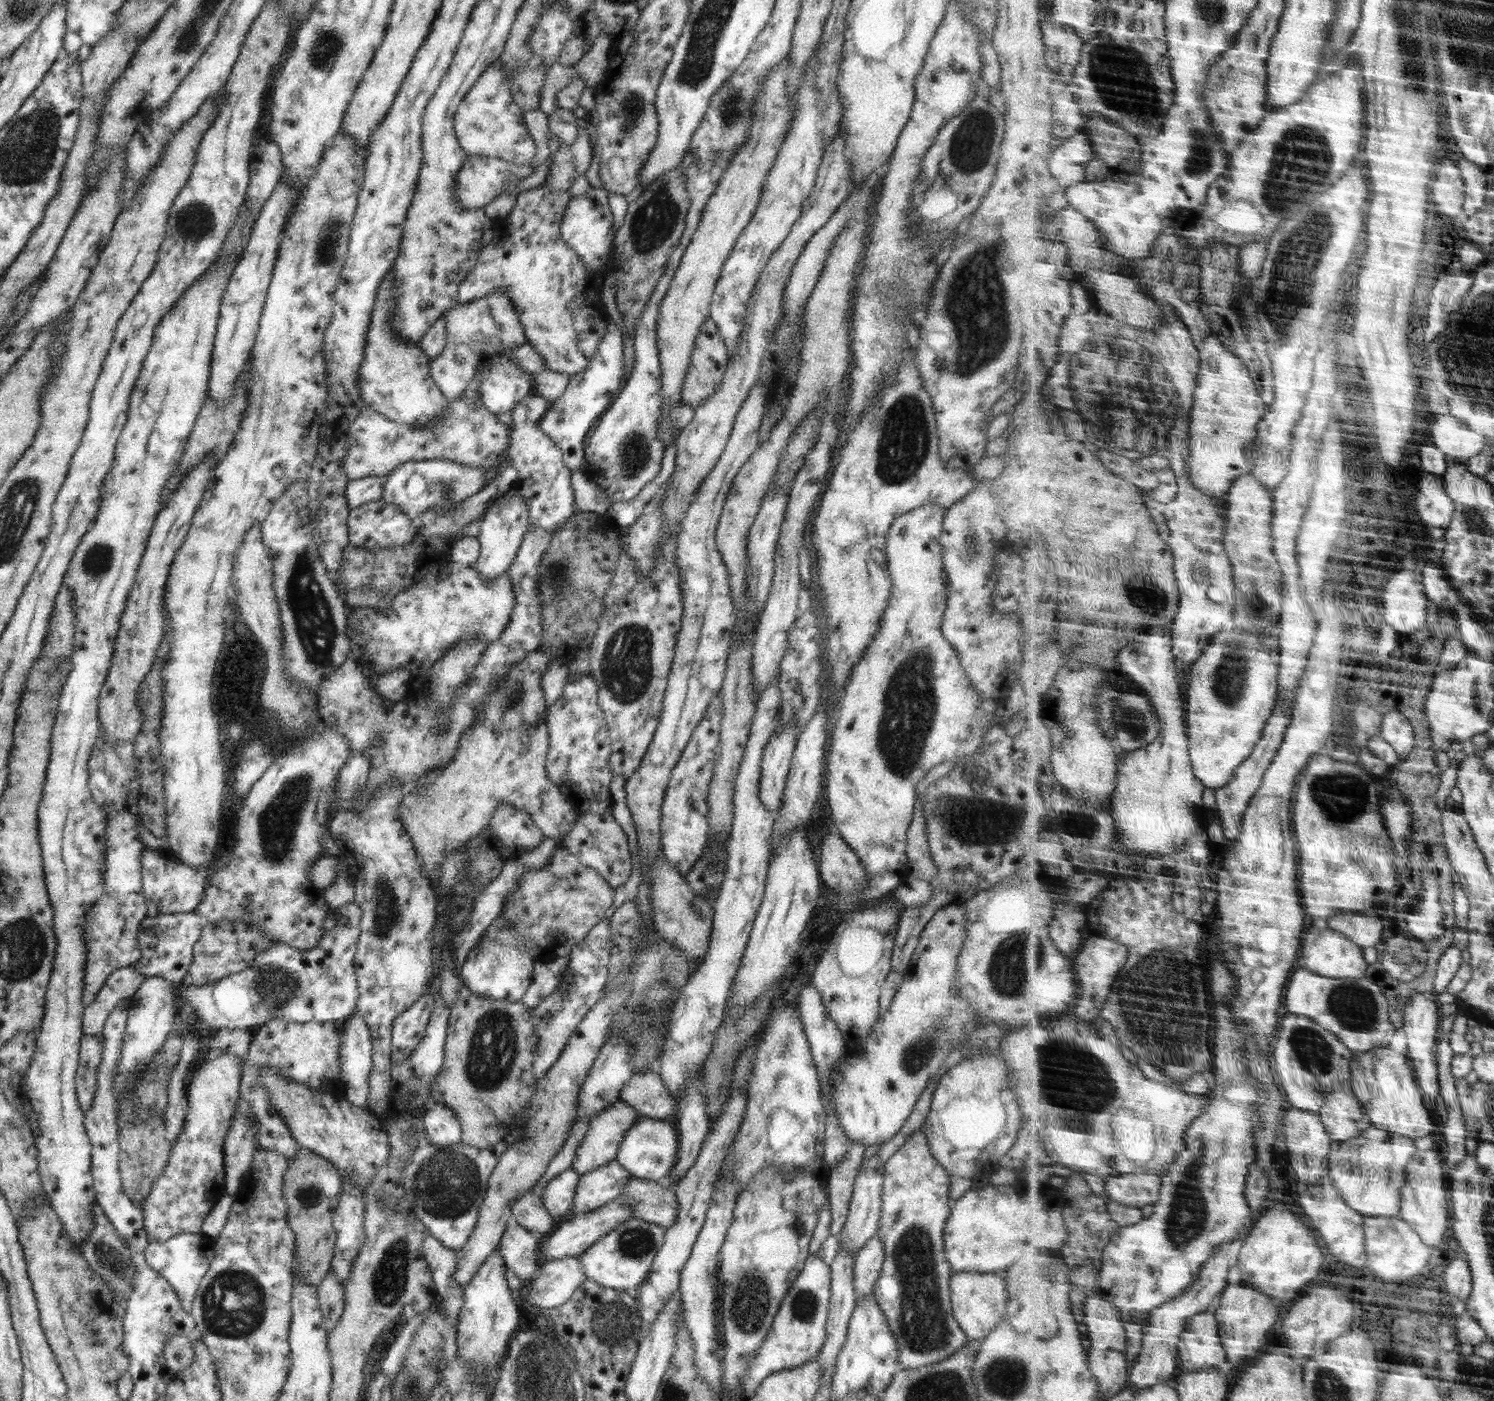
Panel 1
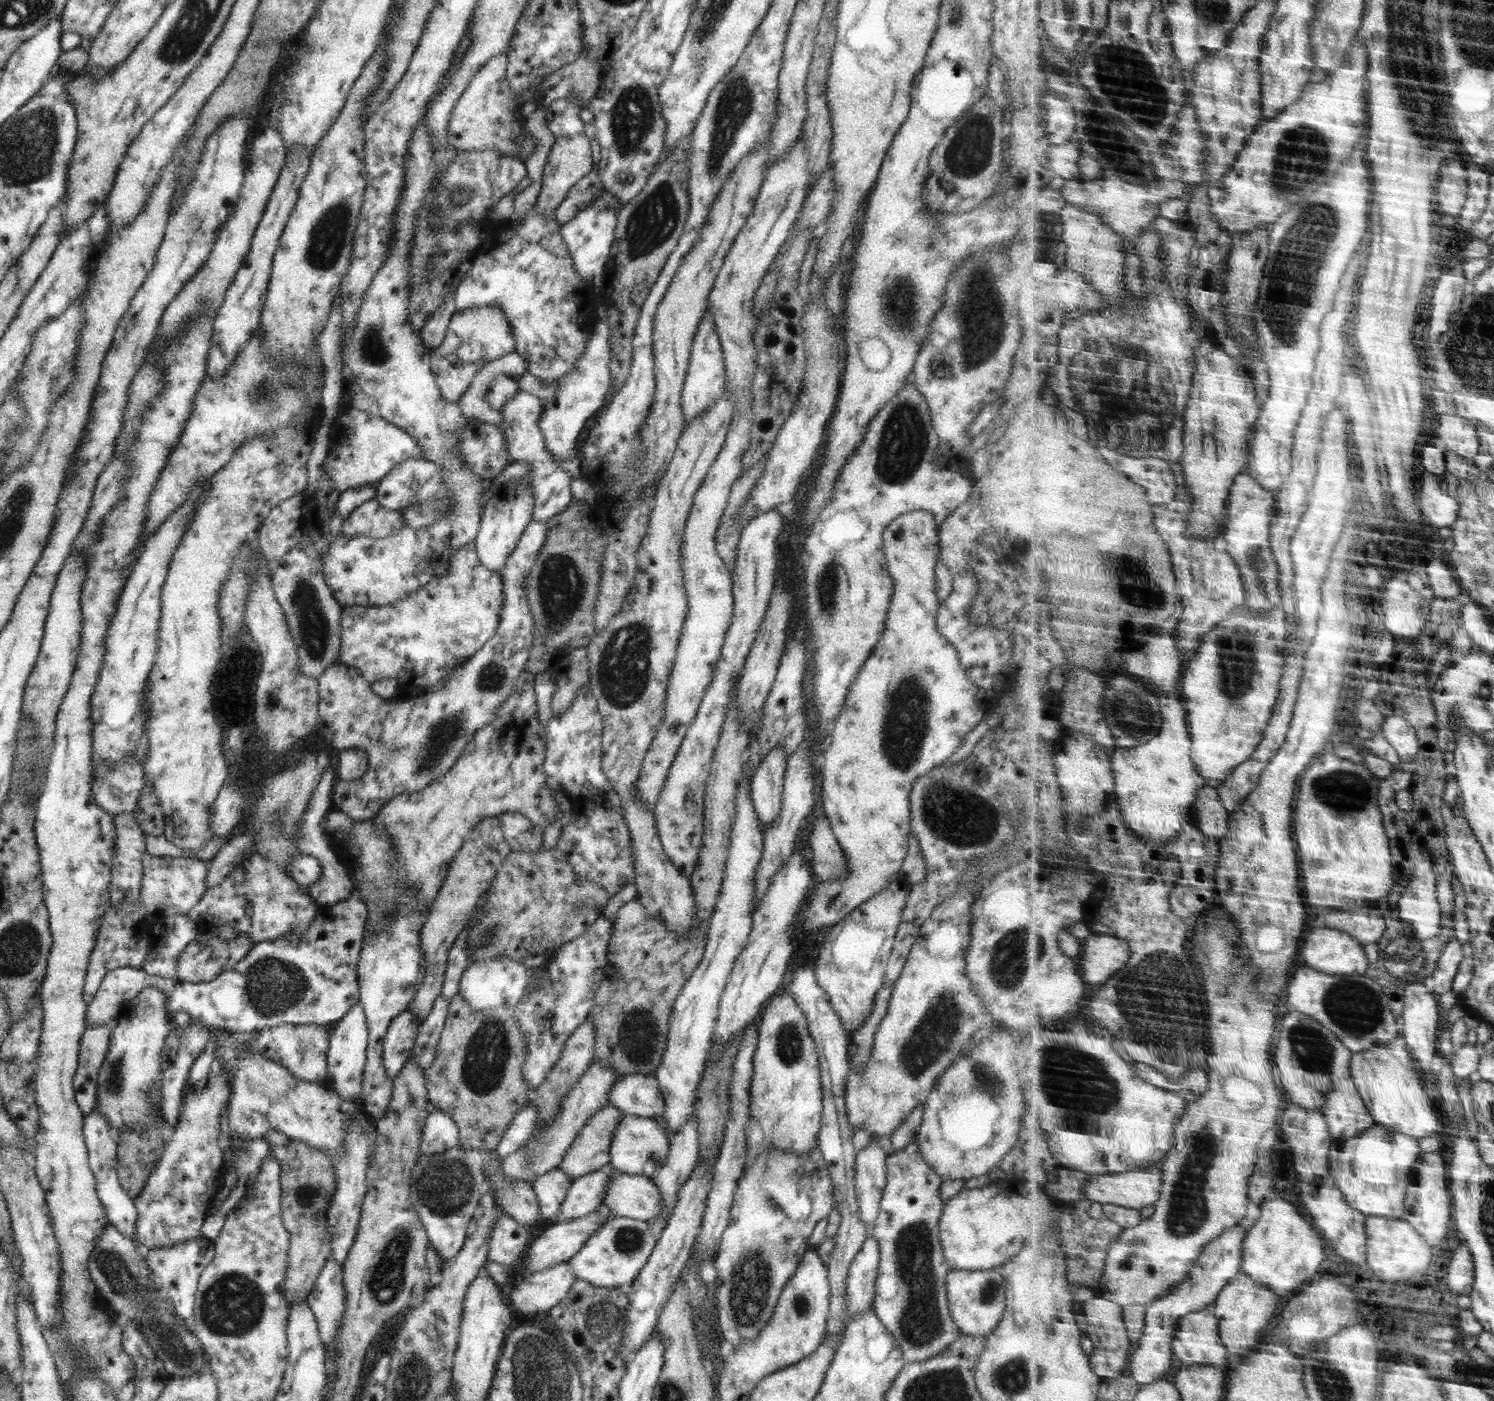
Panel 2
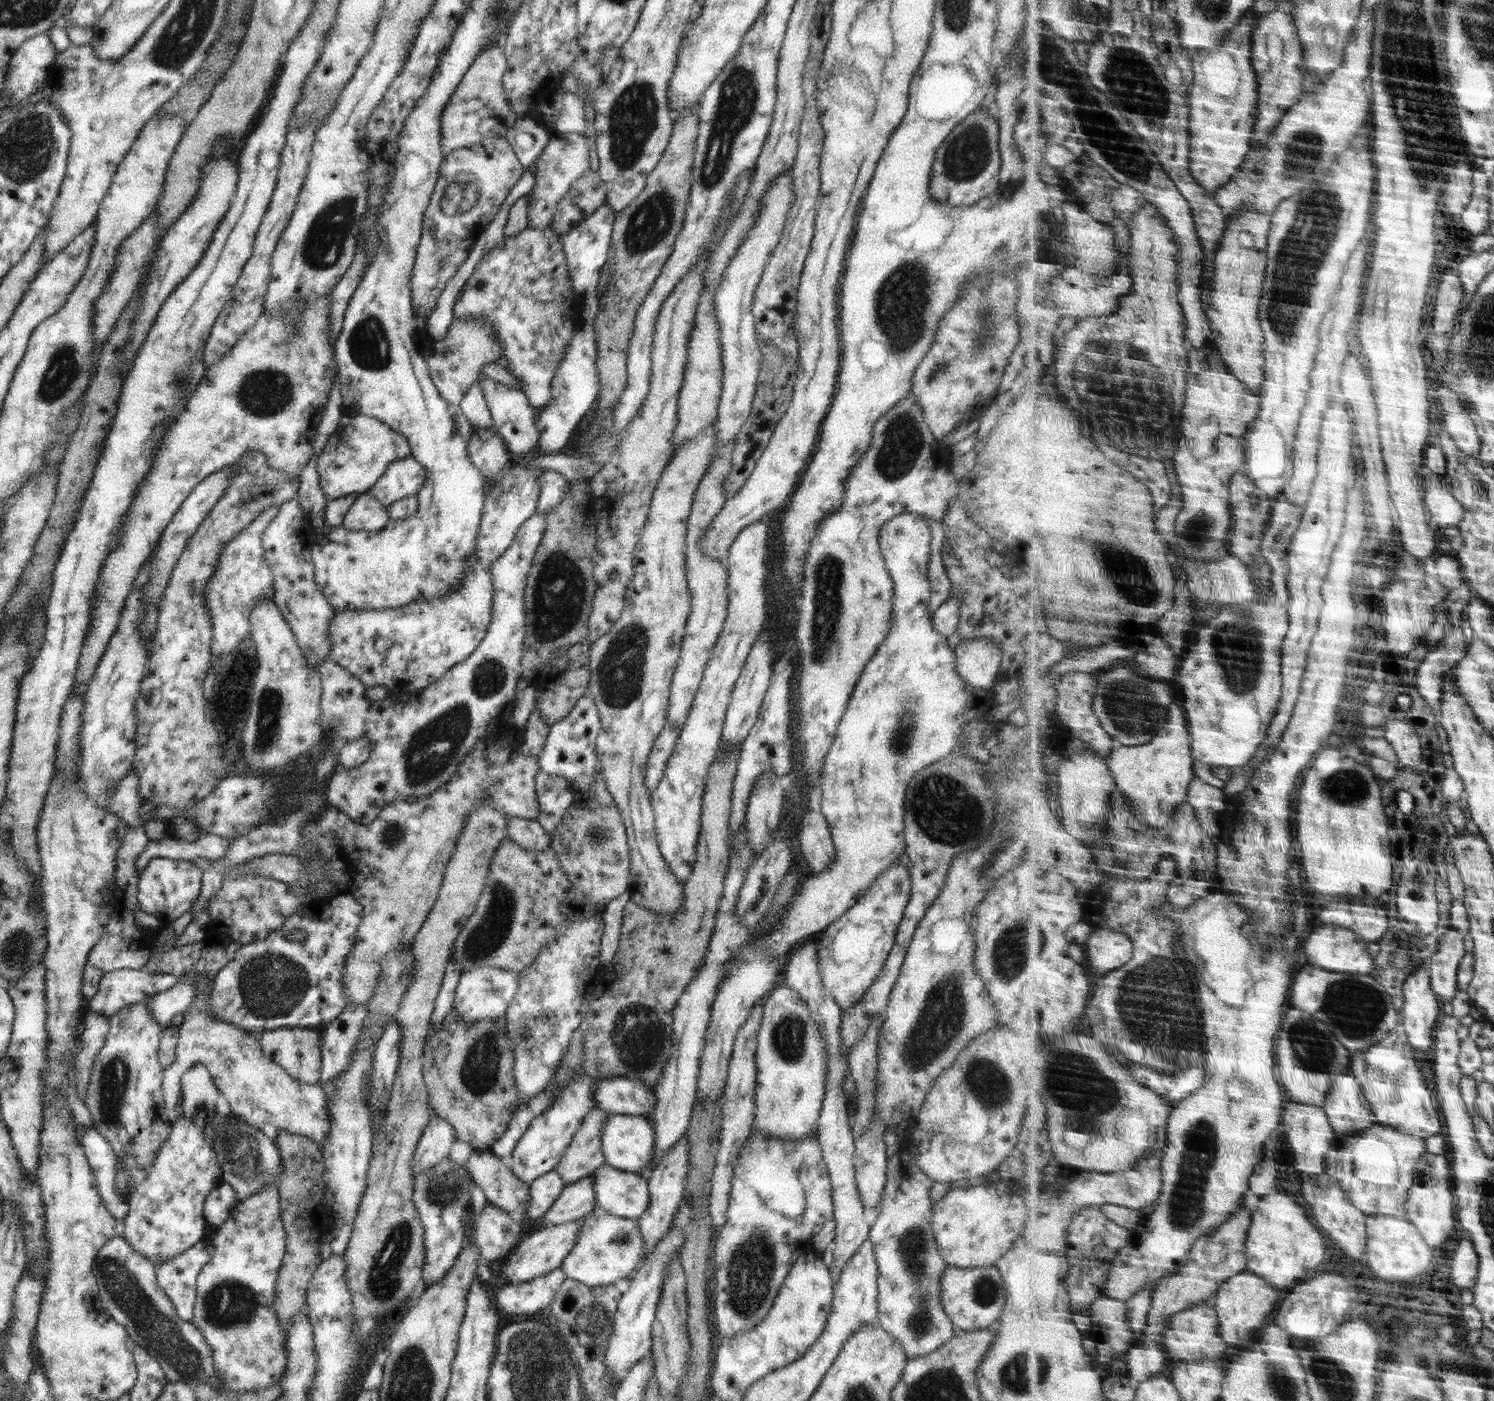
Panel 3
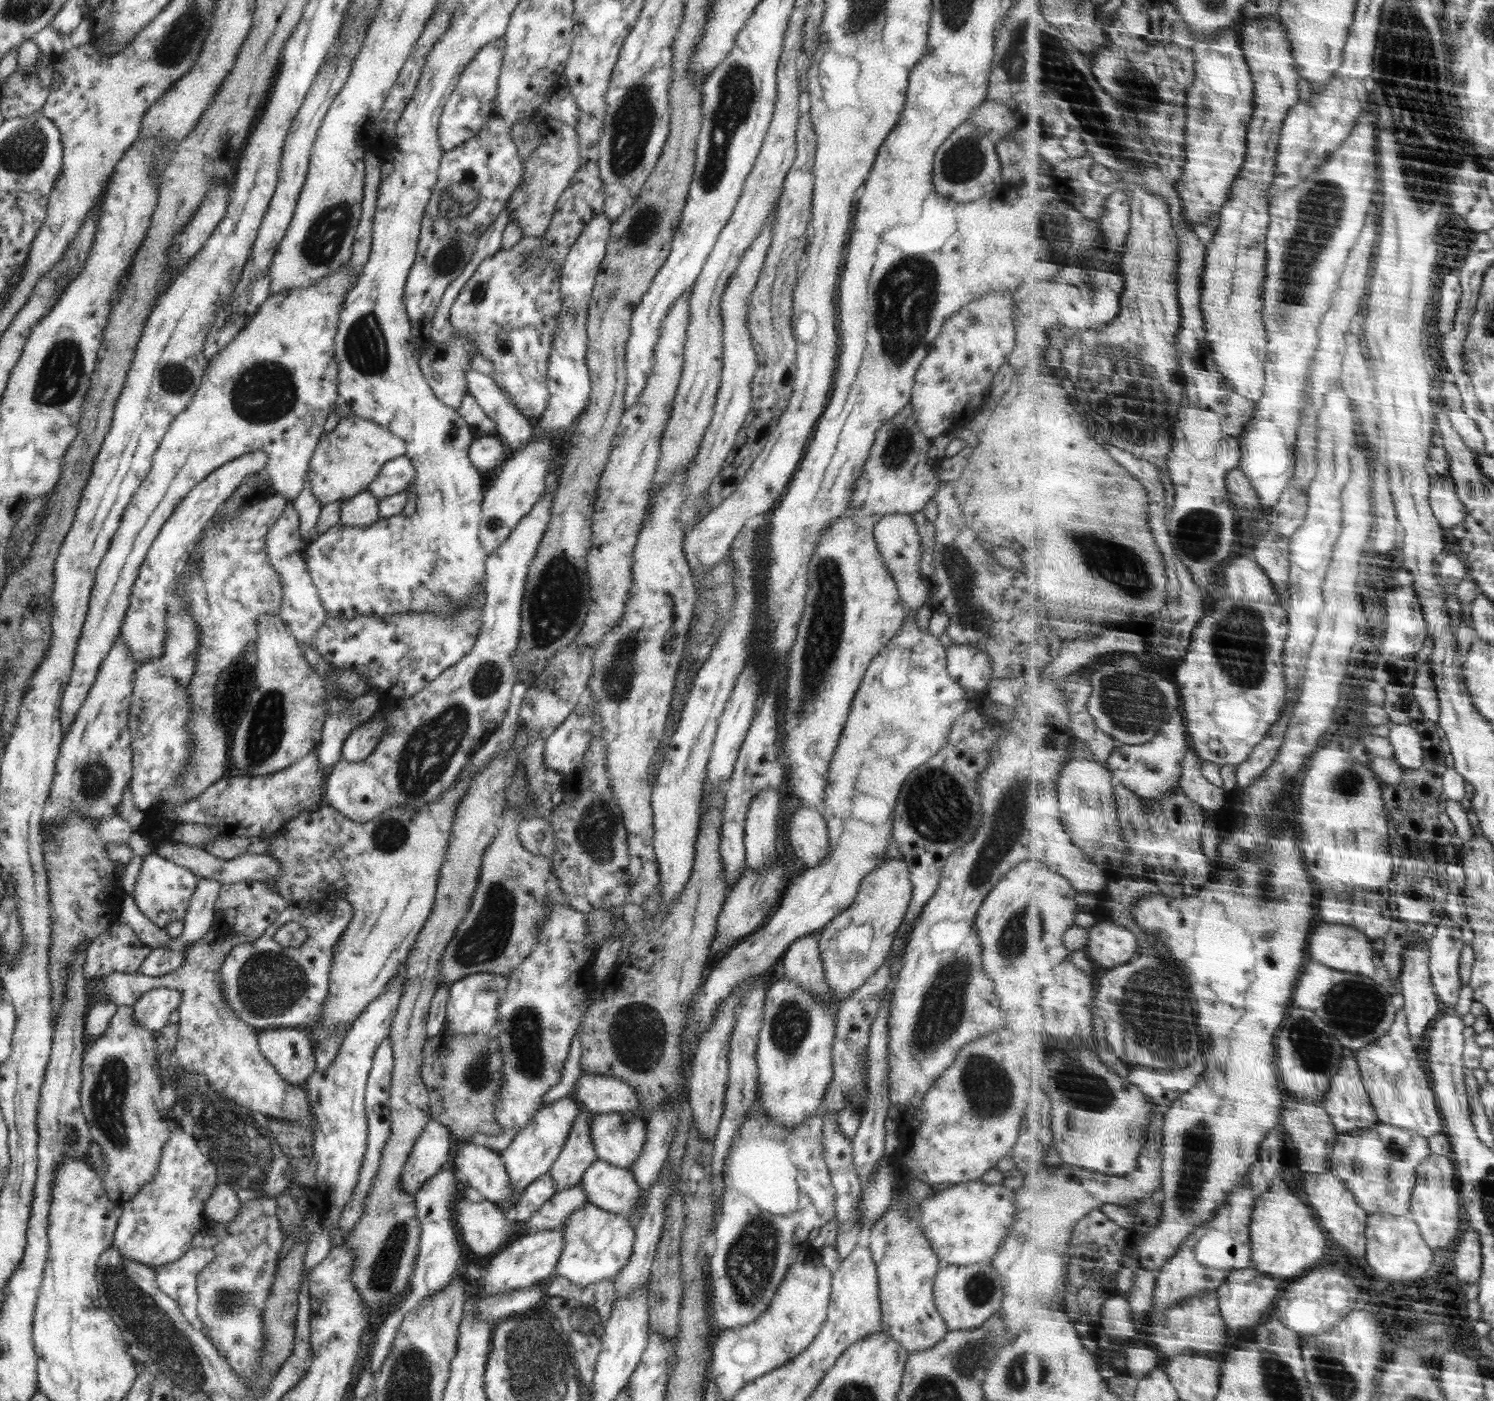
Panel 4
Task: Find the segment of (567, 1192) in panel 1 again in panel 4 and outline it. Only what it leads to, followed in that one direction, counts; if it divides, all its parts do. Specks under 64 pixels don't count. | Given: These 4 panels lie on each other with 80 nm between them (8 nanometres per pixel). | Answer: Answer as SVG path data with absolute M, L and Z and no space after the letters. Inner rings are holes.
M549 1173L538 1177L531 1182L528 1187L523 1190L520 1198L515 1204L516 1220L526 1221L532 1214L536 1214L537 1210L554 1194L554 1181Z

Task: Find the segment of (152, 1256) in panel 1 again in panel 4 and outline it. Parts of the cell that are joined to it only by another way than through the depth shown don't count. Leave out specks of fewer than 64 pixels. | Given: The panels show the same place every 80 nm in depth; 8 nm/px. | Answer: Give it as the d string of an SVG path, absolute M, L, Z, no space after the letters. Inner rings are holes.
M196 1246L188 1249L182 1258L179 1258L172 1263L156 1267L158 1288L177 1302L184 1318L187 1319L189 1323L201 1330L204 1330L204 1326L199 1320L197 1313L197 1278L198 1274L202 1272L202 1269L211 1264L214 1255L215 1252L213 1251L213 1248L202 1248L201 1246Z

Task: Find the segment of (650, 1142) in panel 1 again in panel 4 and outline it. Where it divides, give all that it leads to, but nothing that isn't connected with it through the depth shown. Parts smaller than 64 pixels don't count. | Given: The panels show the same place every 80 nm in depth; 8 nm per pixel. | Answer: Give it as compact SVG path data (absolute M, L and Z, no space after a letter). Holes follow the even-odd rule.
M633 1112L600 1114L590 1122L590 1136L599 1160L628 1169L646 1146L646 1118Z

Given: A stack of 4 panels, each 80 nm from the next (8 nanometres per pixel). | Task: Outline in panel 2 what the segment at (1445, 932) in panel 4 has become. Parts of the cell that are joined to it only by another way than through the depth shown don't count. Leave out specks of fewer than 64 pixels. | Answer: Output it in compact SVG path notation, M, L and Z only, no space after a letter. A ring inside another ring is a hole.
M1452 940L1437 962L1433 979L1435 980L1435 992L1438 995L1446 994L1454 988L1461 964L1465 961L1462 945L1460 940Z

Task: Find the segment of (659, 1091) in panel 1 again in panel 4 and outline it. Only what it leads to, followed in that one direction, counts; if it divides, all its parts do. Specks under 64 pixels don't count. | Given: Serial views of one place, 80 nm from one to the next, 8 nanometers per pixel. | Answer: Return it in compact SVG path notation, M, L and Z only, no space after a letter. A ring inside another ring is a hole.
M581 1072L580 1082L573 1088L574 1095L585 1111L592 1114L633 1112L640 1114L640 1101L628 1083L614 1077Z

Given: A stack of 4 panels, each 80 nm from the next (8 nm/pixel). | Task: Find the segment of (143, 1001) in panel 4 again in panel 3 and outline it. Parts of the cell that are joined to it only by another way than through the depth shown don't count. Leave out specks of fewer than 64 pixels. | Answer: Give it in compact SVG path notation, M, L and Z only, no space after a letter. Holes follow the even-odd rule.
M179 981L165 991L156 991L150 995L147 1008L154 1020L167 1028L172 1024L176 1014L183 1013L192 1004L195 988L190 982Z

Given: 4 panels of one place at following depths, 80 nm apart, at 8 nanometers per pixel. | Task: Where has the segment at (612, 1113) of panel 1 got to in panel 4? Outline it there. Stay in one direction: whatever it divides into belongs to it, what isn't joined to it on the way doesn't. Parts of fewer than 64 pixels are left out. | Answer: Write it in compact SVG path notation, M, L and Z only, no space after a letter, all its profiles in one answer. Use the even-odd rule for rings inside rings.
M584 1111L574 1120L562 1152L550 1167L548 1173L553 1178L556 1193L579 1184L584 1171L598 1160L590 1136L590 1122L594 1116L598 1114Z

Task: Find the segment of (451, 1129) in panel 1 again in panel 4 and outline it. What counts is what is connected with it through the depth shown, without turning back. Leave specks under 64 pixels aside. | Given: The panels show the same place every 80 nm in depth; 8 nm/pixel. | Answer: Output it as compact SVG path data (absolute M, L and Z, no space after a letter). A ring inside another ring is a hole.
M431 1119L416 1139L414 1150L401 1172L401 1187L415 1196L423 1182L434 1176L448 1160L455 1144L450 1130Z

